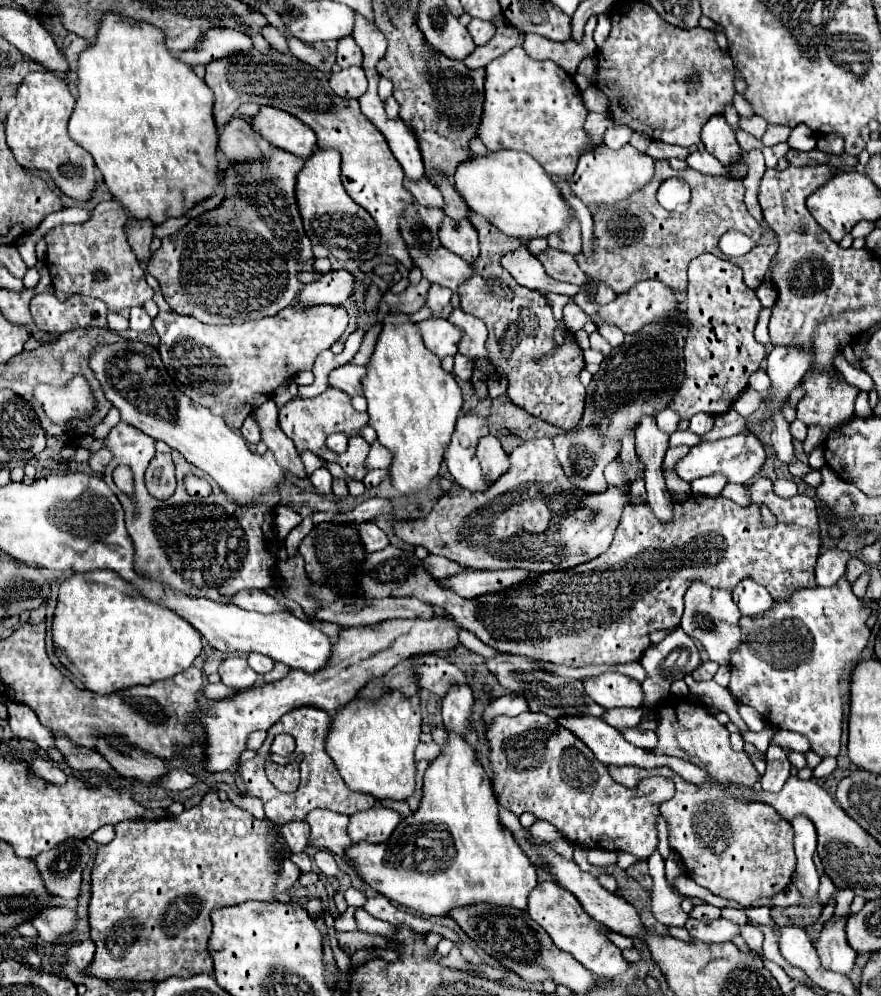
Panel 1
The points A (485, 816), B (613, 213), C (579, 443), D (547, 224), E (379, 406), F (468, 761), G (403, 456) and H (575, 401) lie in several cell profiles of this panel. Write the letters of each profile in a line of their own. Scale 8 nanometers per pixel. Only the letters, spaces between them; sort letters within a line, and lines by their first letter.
A F
B
C
D
E G
H

